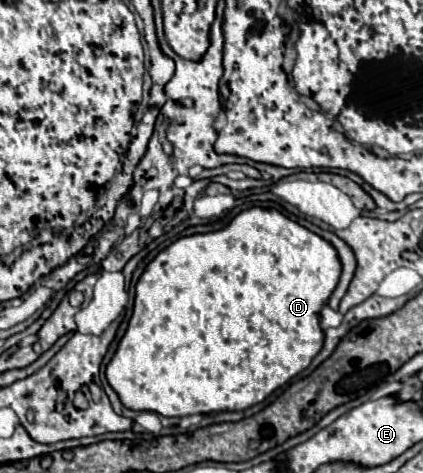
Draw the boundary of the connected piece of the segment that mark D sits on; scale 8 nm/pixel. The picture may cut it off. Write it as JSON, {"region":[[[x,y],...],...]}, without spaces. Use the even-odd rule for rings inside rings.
{"region":[[[248,208],[240,212],[226,228],[218,232],[208,234],[194,234],[176,240],[168,248],[164,248],[144,270],[136,284],[136,302],[134,302],[134,314],[130,318],[128,330],[106,366],[106,380],[114,388],[114,392],[120,396],[122,404],[136,412],[156,412],[168,418],[180,418],[190,414],[210,414],[218,410],[246,410],[258,402],[262,402],[266,396],[270,396],[274,390],[284,386],[290,378],[294,378],[298,372],[310,366],[314,356],[322,350],[324,332],[320,328],[320,310],[326,306],[330,294],[334,292],[334,286],[338,284],[338,278],[342,274],[342,264],[338,262],[338,252],[330,242],[320,238],[318,234],[310,232],[308,228],[300,226],[298,222],[286,218],[278,210],[266,210],[266,208]]]}

